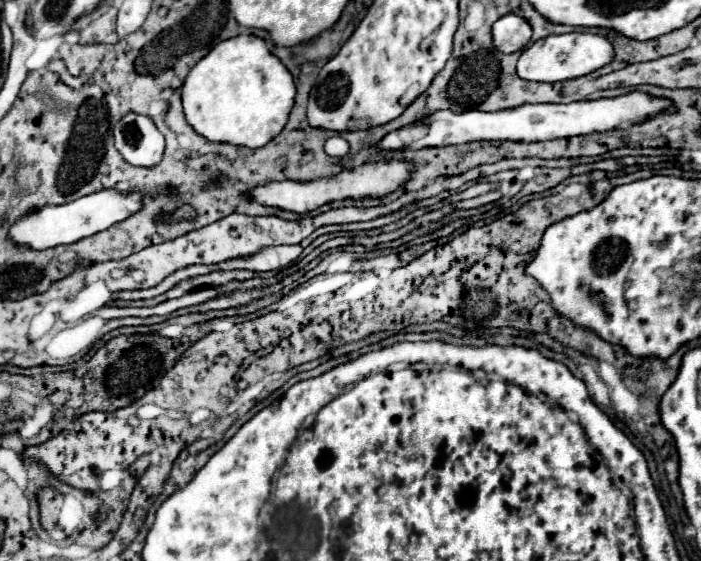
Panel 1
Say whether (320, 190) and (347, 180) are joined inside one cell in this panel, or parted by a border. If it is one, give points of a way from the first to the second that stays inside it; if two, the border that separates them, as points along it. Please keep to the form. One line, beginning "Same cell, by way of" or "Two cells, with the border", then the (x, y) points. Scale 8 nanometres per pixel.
Same cell, by way of (333, 186)

